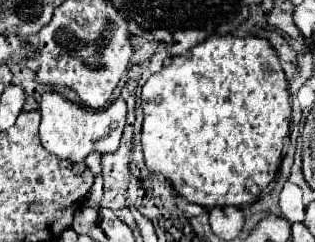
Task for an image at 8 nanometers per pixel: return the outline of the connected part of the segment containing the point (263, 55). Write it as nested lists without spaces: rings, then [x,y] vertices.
[[[232,34],[210,35],[204,42],[196,44],[192,50],[188,50],[182,56],[174,56],[158,74],[150,76],[148,82],[142,86],[142,110],[144,110],[144,126],[142,126],[142,152],[146,168],[152,174],[162,174],[172,182],[172,186],[178,190],[180,196],[184,196],[188,202],[204,206],[204,208],[216,208],[216,206],[246,206],[252,204],[254,198],[258,198],[261,192],[276,180],[278,168],[280,168],[280,156],[284,138],[290,130],[292,120],[292,108],[290,108],[290,92],[288,82],[284,78],[284,72],[278,62],[278,54],[272,48],[272,44],[266,38],[260,36],[232,36]]]

